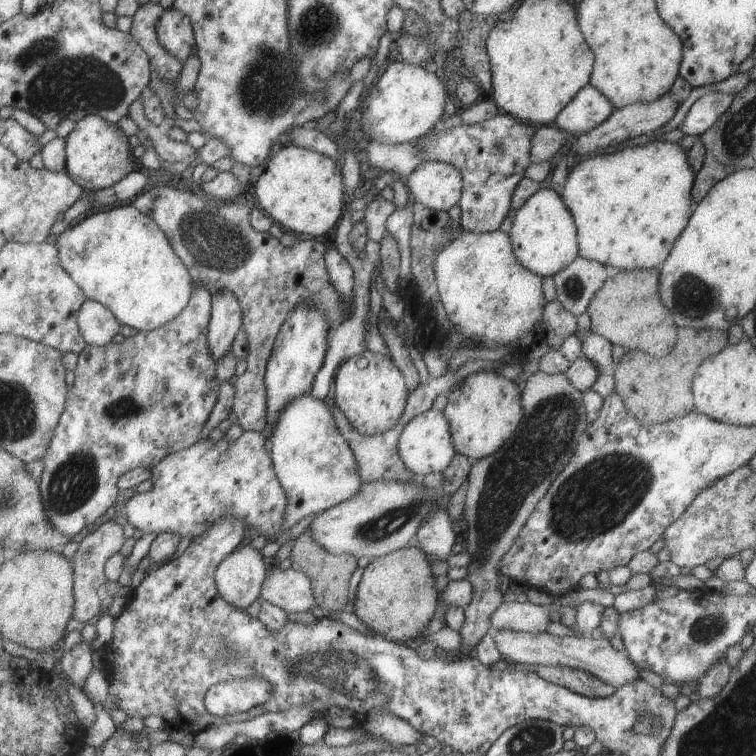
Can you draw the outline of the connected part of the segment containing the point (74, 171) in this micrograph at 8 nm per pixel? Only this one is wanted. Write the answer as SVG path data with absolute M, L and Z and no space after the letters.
M87 115L75 122L65 137L64 154L66 173L71 178L89 182L93 191L109 188L139 168L125 134L117 125L97 115Z

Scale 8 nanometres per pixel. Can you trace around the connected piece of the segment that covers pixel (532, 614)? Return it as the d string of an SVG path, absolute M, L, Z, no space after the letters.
M529 601L501 602L495 612L489 615L490 628L491 630L503 628L531 634L545 633L547 626L551 624L549 617L551 612L552 609L547 606L534 605Z

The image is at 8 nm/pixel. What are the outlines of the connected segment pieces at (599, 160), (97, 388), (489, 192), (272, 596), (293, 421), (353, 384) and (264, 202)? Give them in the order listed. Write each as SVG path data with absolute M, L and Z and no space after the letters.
M659 138L639 147L627 147L613 153L599 152L577 162L568 169L560 197L575 224L578 255L617 270L659 268L691 216L693 202L690 190L694 174L687 160L687 150L677 141Z
M193 285L191 298L187 306L172 318L167 324L150 331L137 331L133 336L125 337L118 344L108 342L105 346L91 346L86 344L83 350L77 356L77 362L74 373L74 381L69 388L66 388L66 399L63 412L60 414L57 426L53 430L53 436L47 444L47 454L43 456L43 472L38 480L39 494L43 503L43 512L47 516L47 522L51 528L55 528L59 534L73 537L83 527L93 523L99 516L102 516L105 510L114 506L117 498L117 478L121 474L135 468L143 467L150 469L153 465L163 460L165 456L173 454L178 450L194 445L200 437L201 428L205 424L215 401L218 396L219 383L215 376L215 363L209 354L207 348L207 324L210 318L210 294L206 288L199 288Z
M498 112L493 118L479 124L461 124L449 129L443 127L441 130L435 130L433 134L424 134L421 138L416 138L419 160L447 162L455 166L461 174L462 189L456 202L460 208L458 221L460 230L475 232L475 234L493 232L499 228L505 217L510 215L513 190L523 180L524 172L531 164L529 148L531 148L531 135L535 134L536 127L516 120L511 114Z
M274 561L271 568L264 573L259 598L261 601L267 601L279 608L282 608L286 613L301 613L303 611L307 611L314 605L313 595L311 592L311 581L307 576L305 576L305 574L291 568L282 570Z
M310 392L285 404L270 434L267 441L270 462L288 500L276 536L283 534L301 518L317 515L344 500L352 499L359 492L362 481L357 474L353 453L339 434L333 415L327 410L327 404L311 398Z
M365 349L343 361L335 372L333 401L349 424L363 436L378 435L393 428L403 414L407 397L403 376L389 356Z
M295 145L283 146L267 160L254 185L260 209L289 232L317 238L340 220L344 194L341 164L325 154Z

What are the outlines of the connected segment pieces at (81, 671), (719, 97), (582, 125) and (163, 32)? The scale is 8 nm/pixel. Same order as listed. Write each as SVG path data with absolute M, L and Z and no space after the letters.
M81 641L65 650L59 660L61 672L67 676L67 682L77 686L81 691L83 691L85 678L94 670L91 653L89 645Z
M720 91L708 92L691 104L679 130L684 134L697 136L703 134L719 116L728 111L733 95Z
M587 83L563 106L552 124L578 137L607 120L613 107L599 90Z
M172 6L159 14L155 22L155 36L161 48L179 62L185 62L189 56L196 54L190 20Z

